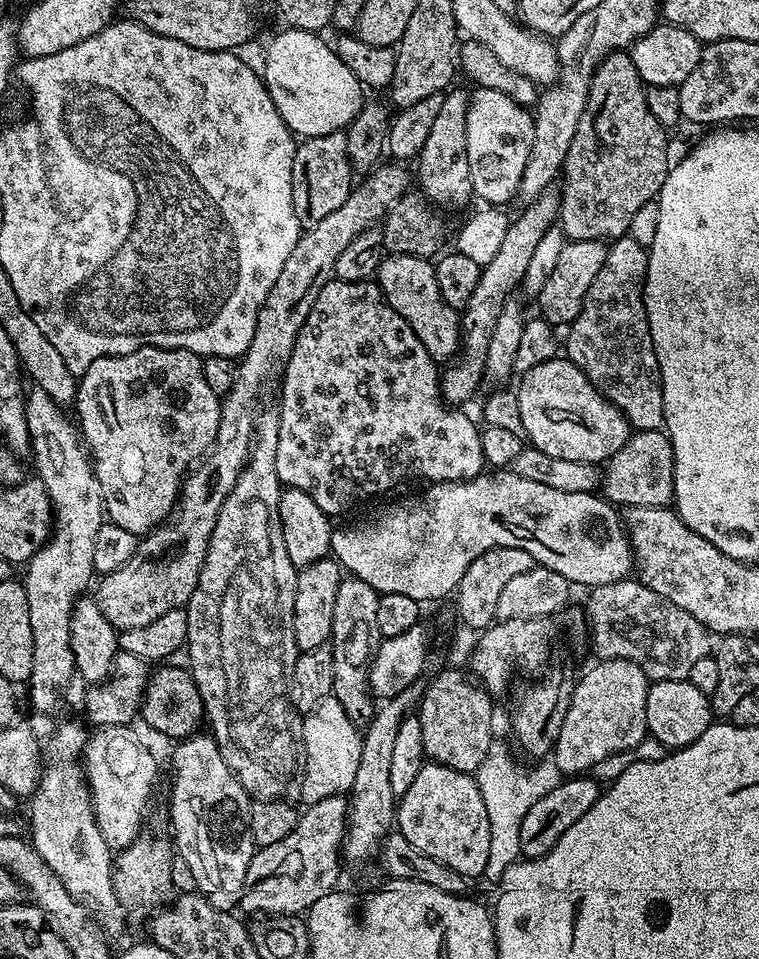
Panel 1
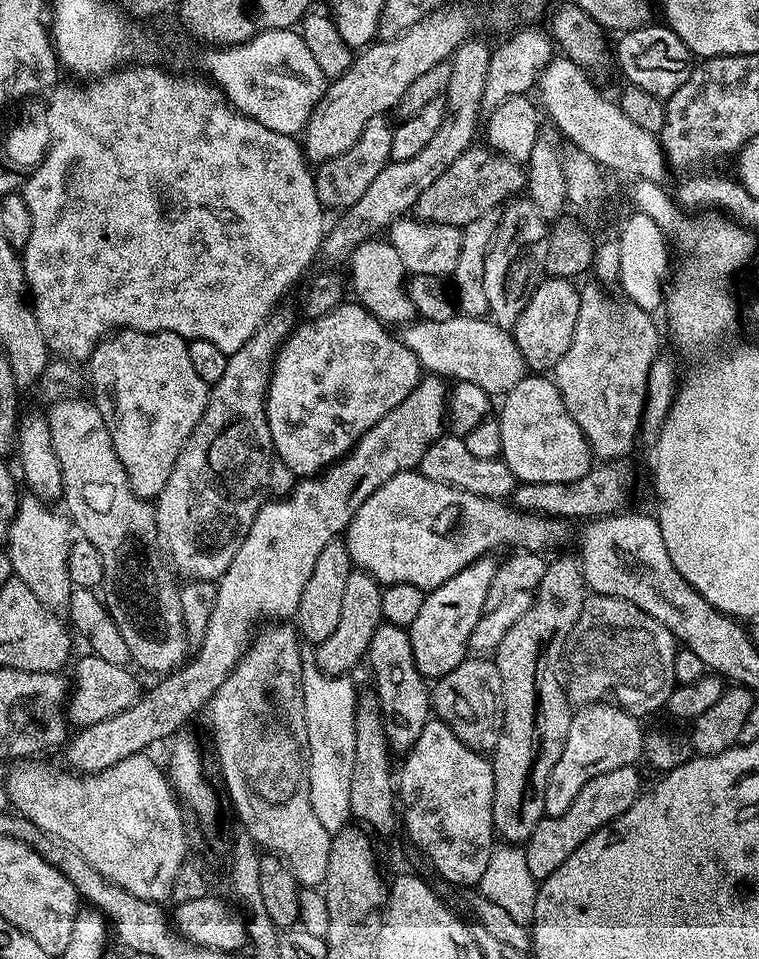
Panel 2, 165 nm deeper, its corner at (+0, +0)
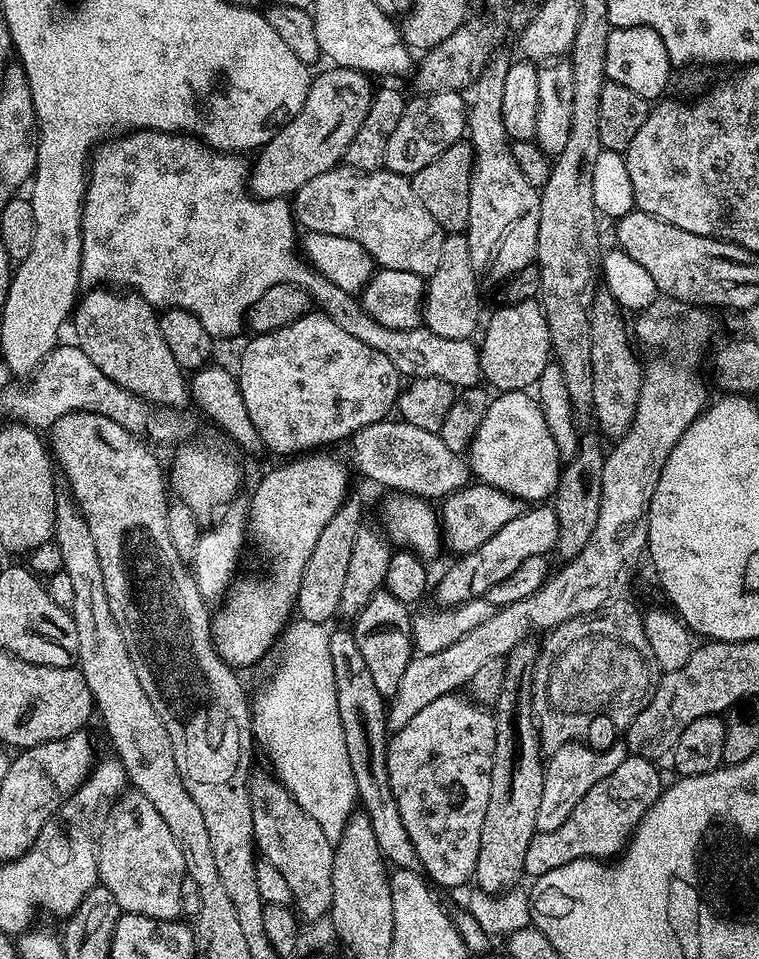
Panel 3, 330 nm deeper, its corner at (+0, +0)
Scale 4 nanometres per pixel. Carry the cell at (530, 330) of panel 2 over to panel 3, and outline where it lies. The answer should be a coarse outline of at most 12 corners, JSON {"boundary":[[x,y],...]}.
{"boundary":[[535,299],[500,306],[478,344],[497,393],[539,385],[553,351]]}

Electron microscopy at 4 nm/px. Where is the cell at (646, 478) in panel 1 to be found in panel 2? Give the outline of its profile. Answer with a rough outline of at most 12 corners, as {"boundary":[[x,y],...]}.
{"boundary":[[627,459],[597,463],[569,484],[521,483],[515,505],[552,518],[629,507]]}

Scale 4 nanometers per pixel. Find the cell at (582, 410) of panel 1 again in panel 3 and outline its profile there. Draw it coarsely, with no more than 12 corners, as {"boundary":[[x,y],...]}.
{"boundary":[[502,392],[466,453],[471,475],[525,502],[560,485],[539,399]]}

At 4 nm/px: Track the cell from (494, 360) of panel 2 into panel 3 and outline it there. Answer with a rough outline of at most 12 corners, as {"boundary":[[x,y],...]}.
{"boundary":[[179,132],[90,156],[81,285],[245,331],[305,288],[401,377],[481,383],[471,339],[390,330],[298,251],[249,161]]}

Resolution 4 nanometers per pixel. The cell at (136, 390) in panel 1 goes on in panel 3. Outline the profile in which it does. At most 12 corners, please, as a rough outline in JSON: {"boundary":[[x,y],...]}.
{"boundary":[[96,286],[70,317],[118,386],[180,410],[190,380],[157,309]]}

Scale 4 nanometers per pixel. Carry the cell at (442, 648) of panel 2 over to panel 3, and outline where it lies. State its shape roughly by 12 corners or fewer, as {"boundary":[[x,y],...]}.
{"boundary":[[532,506],[435,581],[441,605],[487,597],[556,547],[555,507]]}

